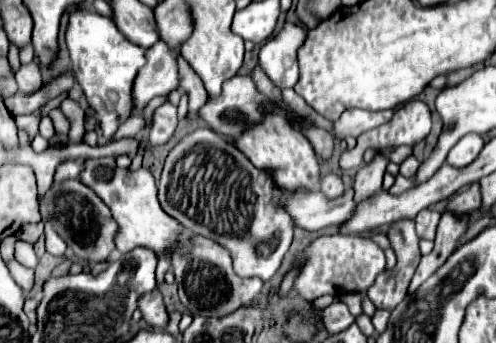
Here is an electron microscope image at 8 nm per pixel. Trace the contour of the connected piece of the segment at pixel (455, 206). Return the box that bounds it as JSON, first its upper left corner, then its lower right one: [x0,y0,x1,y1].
[448,182,478,214]

